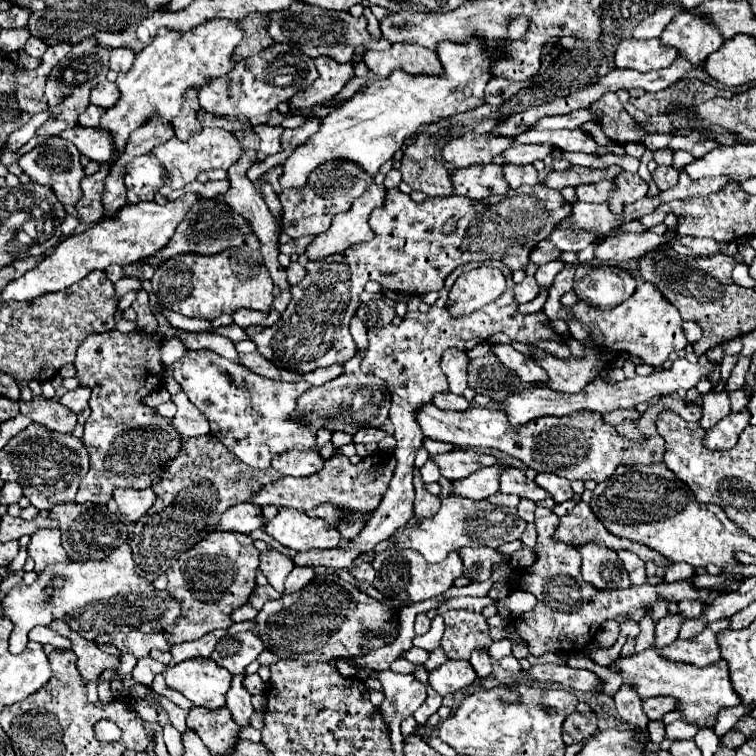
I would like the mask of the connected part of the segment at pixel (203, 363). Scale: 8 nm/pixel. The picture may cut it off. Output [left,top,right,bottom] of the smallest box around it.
[174,349,318,469]

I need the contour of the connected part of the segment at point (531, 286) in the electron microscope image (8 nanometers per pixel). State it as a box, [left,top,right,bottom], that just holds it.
[514,277,540,303]

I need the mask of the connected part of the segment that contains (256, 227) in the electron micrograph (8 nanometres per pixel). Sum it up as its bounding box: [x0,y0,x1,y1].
[224,125,290,289]

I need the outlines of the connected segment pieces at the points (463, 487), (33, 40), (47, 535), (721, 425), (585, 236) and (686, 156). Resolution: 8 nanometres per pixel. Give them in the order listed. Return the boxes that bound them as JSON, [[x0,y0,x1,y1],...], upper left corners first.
[[454,463,502,499],[24,37,48,59],[28,529,70,573],[704,409,750,449],[548,229,596,251],[672,151,695,171]]

